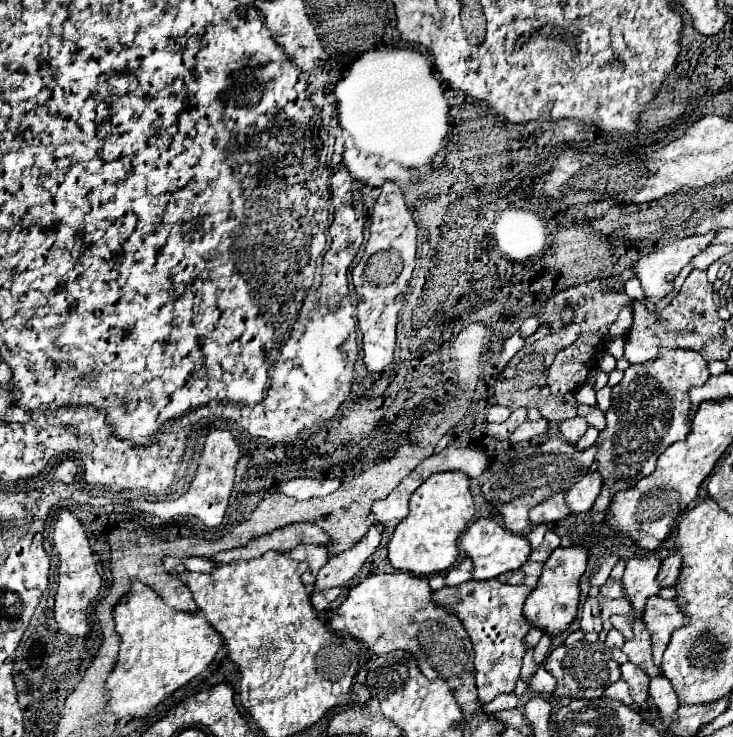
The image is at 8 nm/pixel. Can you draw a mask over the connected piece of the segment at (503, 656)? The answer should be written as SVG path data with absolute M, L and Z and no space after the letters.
M498 579L490 581L466 581L458 587L444 587L434 593L434 601L458 615L468 631L476 653L476 687L482 703L492 701L502 693L512 693L520 675L524 649L524 635L530 631L530 623L522 615L526 597L532 593L528 585L504 585Z

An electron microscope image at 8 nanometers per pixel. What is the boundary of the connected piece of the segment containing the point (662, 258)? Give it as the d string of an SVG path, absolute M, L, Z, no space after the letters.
M708 231L704 235L686 237L672 245L660 247L650 255L640 257L640 261L632 267L632 271L638 275L642 289L646 293L646 299L650 299L652 303L658 303L660 299L664 299L672 292L674 284L668 281L668 277L678 275L692 261L692 257L696 257L706 247L710 247L714 237L716 237L716 231Z

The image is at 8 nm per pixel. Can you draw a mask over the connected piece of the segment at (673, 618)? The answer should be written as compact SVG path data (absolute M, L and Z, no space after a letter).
M650 597L644 609L644 623L652 633L652 649L654 649L654 663L662 663L662 653L670 643L670 635L674 629L686 625L686 613L682 613L678 601L674 599L660 599Z

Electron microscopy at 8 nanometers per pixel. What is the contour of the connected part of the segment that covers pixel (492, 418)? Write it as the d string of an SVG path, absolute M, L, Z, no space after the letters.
M494 405L492 409L490 409L490 413L488 413L488 421L490 423L504 423L508 417L510 417L510 409L506 409L506 407L500 407L500 405Z

